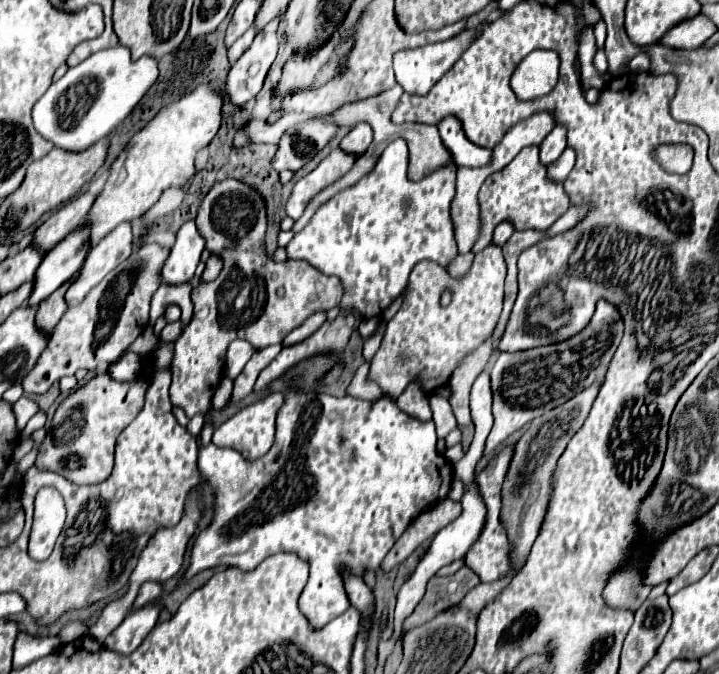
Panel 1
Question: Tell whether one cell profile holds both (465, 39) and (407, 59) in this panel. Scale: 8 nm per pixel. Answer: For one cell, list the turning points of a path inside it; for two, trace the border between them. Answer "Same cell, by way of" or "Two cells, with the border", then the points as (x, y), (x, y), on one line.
Same cell, by way of (420, 59), (412, 57)

